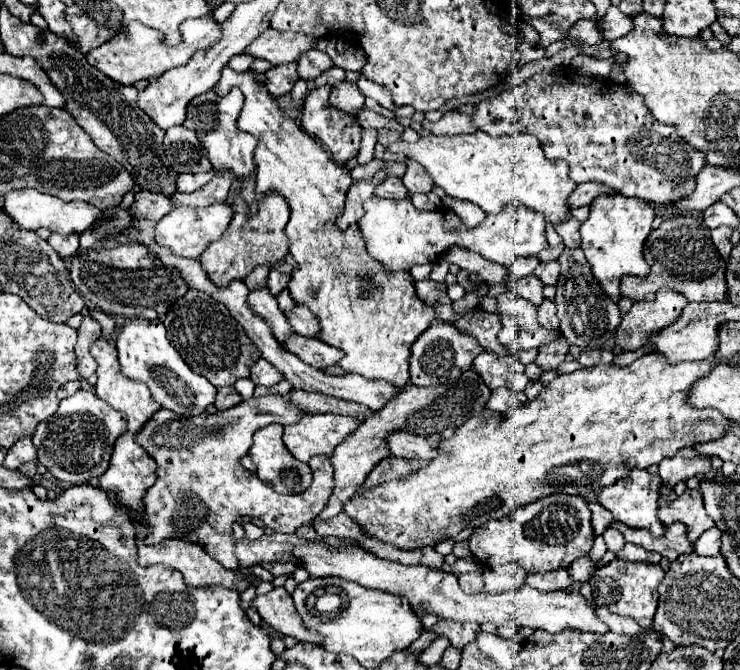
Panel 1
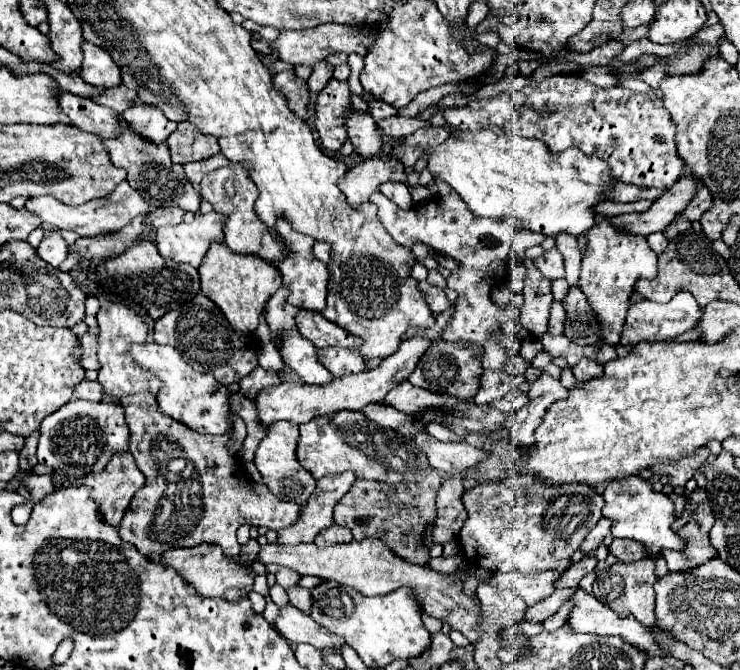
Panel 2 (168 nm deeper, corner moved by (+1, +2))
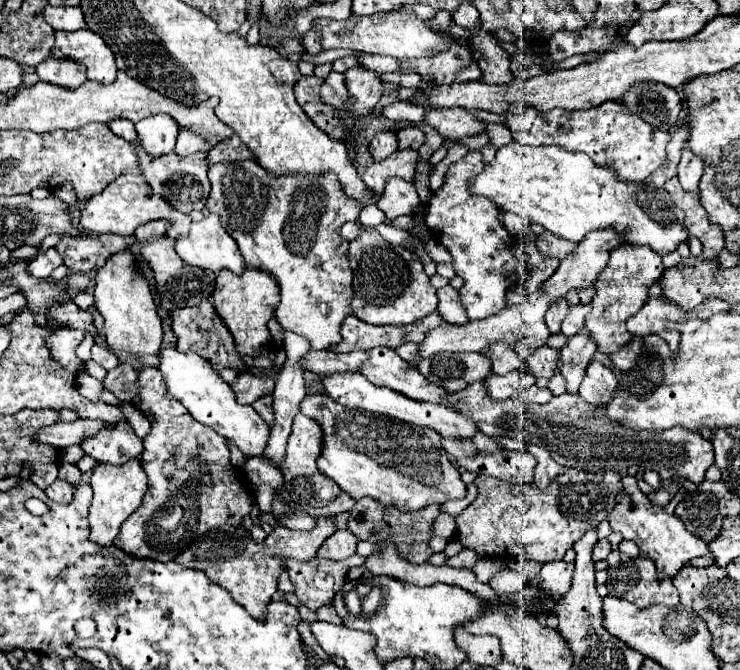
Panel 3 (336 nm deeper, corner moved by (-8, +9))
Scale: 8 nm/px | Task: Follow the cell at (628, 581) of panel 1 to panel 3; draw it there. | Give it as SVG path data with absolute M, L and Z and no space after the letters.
M637 557L637 559L627 559L621 561L615 567L609 567L609 595L617 597L617 599L625 599L635 603L637 607L649 607L655 603L667 605L667 607L675 607L679 605L679 593L673 587L671 579L665 579L663 583L657 581L657 571L655 571L655 563L651 563L651 559L647 557Z

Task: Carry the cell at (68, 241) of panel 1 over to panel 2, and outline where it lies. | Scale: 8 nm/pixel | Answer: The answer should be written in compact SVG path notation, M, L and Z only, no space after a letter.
M52 232L50 236L46 236L38 246L38 254L50 266L60 266L64 262L64 258L68 256L68 250L70 250L68 242L58 232Z

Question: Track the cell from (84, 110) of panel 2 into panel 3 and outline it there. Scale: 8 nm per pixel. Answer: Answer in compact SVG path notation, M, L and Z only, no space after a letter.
M115 119L115 123L109 123L109 129L123 137L125 141L137 141L137 131L135 131L135 125L127 119Z

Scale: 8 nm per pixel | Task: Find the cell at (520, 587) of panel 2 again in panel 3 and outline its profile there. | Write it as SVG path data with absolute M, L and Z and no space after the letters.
M551 561L541 567L539 581L535 583L535 589L553 593L553 595L565 595L573 581L573 563L565 561Z

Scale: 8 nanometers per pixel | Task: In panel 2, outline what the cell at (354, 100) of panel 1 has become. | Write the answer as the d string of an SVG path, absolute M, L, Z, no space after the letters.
M350 108L344 118L344 126L346 126L350 142L354 144L360 156L372 156L380 150L382 146L380 130L376 126L376 120L370 114Z

